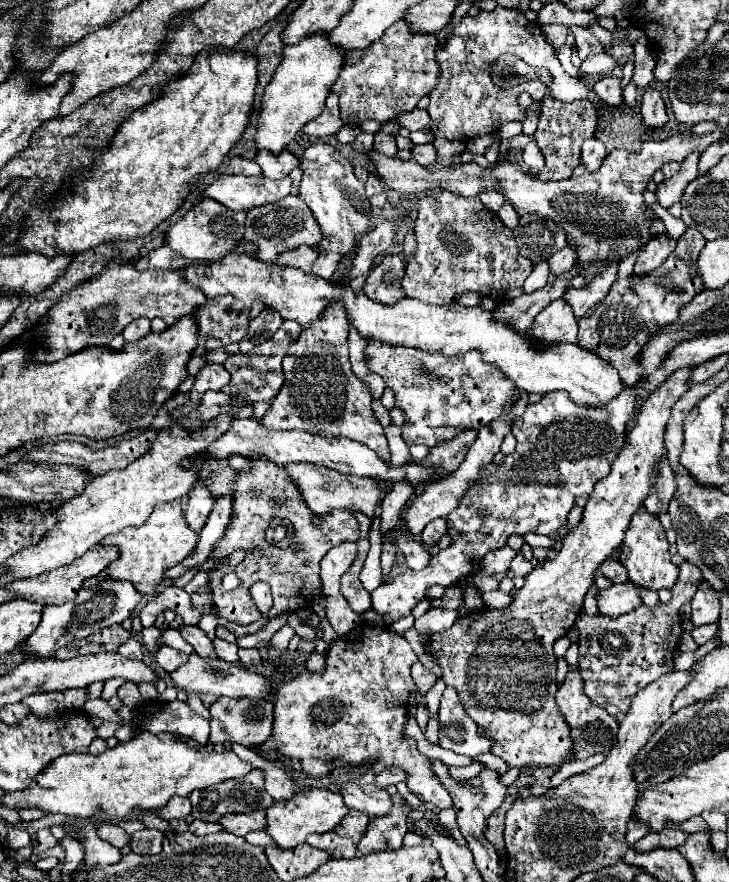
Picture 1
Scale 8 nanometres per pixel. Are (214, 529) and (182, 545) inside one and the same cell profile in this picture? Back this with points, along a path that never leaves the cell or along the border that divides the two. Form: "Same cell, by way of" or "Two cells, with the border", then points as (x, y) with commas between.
Two cells, with the border (165, 572), (169, 571), (171, 568), (173, 568), (173, 566), (179, 564), (179, 562), (182, 562), (195, 549), (195, 546), (198, 542), (198, 533)

